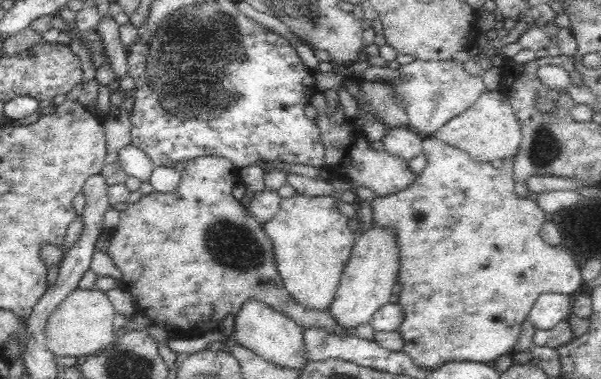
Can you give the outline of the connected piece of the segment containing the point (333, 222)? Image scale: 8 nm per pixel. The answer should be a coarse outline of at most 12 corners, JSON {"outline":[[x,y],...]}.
{"outline":[[331,195],[262,223],[297,305],[330,308],[358,236]]}

